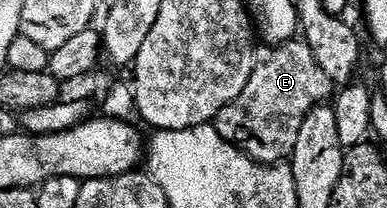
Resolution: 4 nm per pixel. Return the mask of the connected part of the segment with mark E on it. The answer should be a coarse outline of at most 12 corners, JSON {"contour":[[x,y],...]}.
{"contour":[[293,38],[257,59],[214,127],[251,160],[292,157],[334,85]]}

